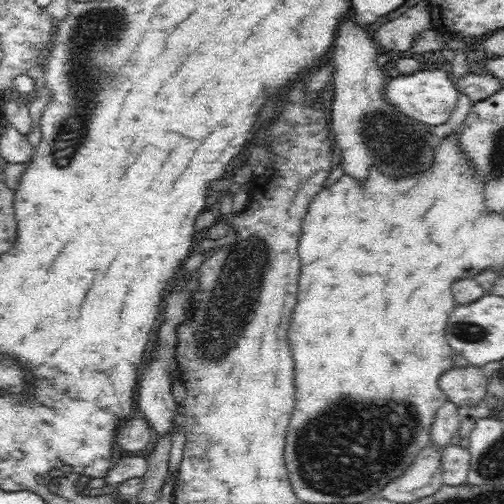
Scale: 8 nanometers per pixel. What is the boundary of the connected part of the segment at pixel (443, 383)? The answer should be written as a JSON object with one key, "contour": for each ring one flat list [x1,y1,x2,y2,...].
{"contour":[[454,367,440,378,440,388,456,406,476,406,487,393,487,378,481,367]]}

